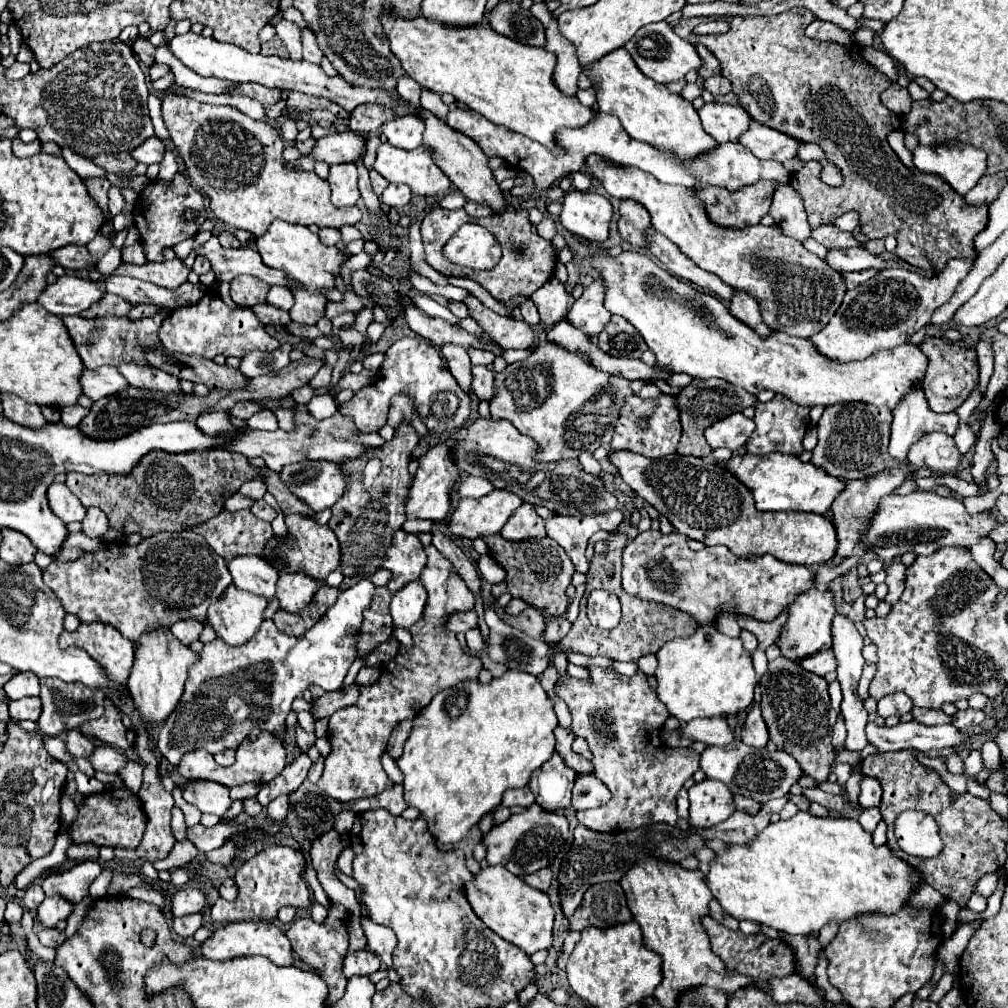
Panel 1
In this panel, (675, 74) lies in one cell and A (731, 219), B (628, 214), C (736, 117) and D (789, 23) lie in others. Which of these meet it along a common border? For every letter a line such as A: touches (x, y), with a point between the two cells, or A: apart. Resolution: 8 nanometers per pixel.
A: apart
B: apart
C: apart
D: touches (682, 37)

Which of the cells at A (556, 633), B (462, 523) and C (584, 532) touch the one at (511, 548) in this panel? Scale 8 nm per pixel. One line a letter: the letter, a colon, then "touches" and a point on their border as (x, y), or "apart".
A: touches (555, 616)
B: touches (490, 534)
C: touches (562, 548)

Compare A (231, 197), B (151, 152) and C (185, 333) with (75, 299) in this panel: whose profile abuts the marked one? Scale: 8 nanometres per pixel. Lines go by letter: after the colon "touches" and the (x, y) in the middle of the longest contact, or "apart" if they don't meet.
A: apart
B: apart
C: apart

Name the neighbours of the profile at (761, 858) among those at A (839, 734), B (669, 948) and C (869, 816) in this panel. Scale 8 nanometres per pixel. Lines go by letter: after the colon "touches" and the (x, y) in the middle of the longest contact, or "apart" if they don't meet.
A: apart
B: touches (709, 886)
C: touches (862, 826)

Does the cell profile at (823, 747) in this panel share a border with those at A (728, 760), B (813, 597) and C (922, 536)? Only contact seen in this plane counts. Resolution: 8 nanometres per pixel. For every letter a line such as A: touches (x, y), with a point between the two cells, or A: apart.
A: touches (794, 758)
B: touches (790, 658)
C: apart

